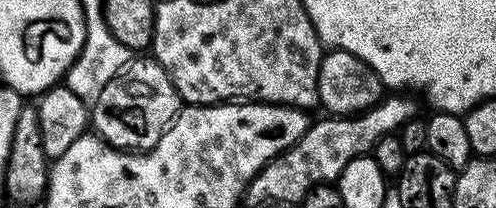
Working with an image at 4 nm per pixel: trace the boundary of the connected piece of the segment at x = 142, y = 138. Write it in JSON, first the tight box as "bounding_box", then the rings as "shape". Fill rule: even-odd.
{"bounding_box":[91,57,183,151],"shape":[[[137,57],[128,63],[115,78],[103,86],[103,91],[97,100],[91,105],[91,127],[96,134],[101,136],[113,147],[121,151],[149,151],[161,140],[168,127],[173,126],[173,120],[177,118],[178,111],[183,106],[181,94],[175,89],[171,77],[152,57]]]}

